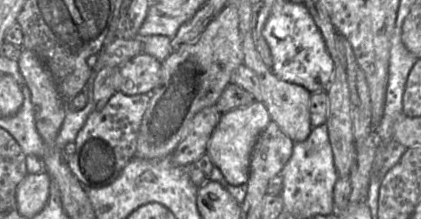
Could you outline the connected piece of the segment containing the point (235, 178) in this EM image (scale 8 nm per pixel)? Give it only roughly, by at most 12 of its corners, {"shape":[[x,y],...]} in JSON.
{"shape":[[262,101],[222,113],[206,153],[229,183],[247,183],[270,121]]}

